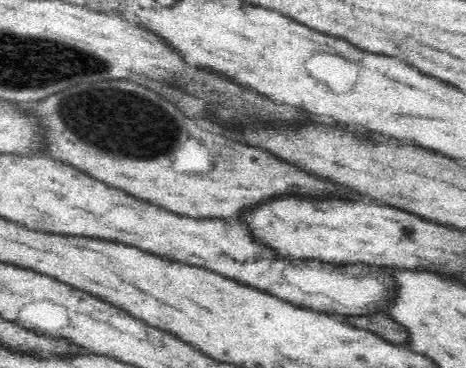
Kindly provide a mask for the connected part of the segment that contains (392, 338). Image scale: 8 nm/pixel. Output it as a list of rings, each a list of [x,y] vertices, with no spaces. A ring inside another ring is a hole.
[[[378,314],[378,318],[346,318],[346,323],[376,332],[378,336],[382,336],[386,341],[394,344],[404,345],[412,340],[412,334],[390,316]]]

